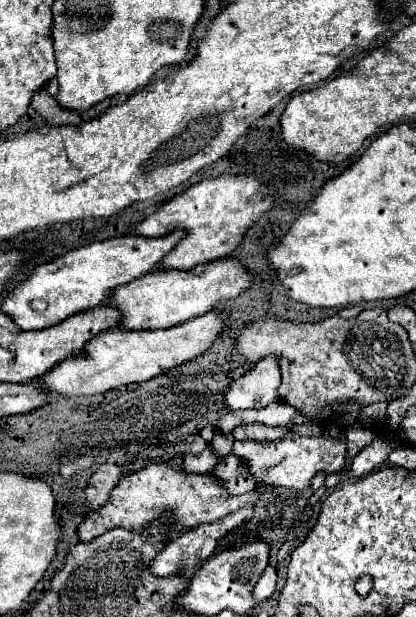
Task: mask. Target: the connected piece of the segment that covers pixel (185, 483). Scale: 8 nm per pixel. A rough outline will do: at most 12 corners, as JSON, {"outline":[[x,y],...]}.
{"outline":[[155,462],[123,476],[105,508],[79,526],[89,542],[111,528],[147,532],[171,510],[177,538],[259,492],[227,498],[209,474]]}

